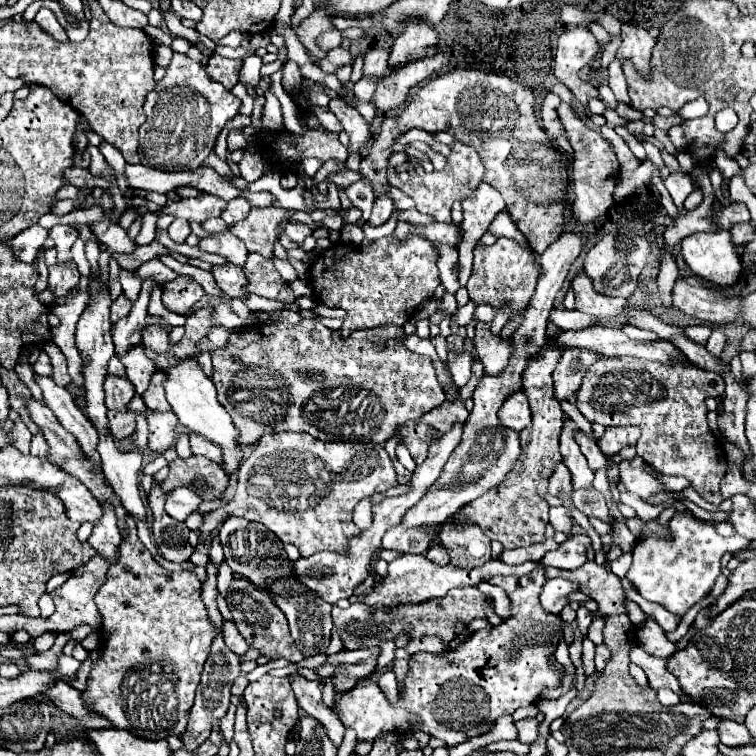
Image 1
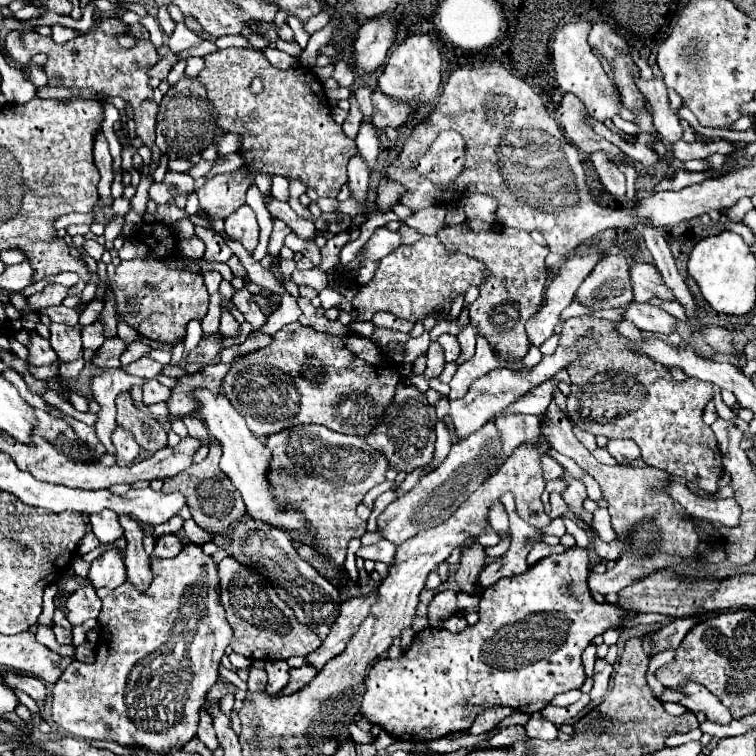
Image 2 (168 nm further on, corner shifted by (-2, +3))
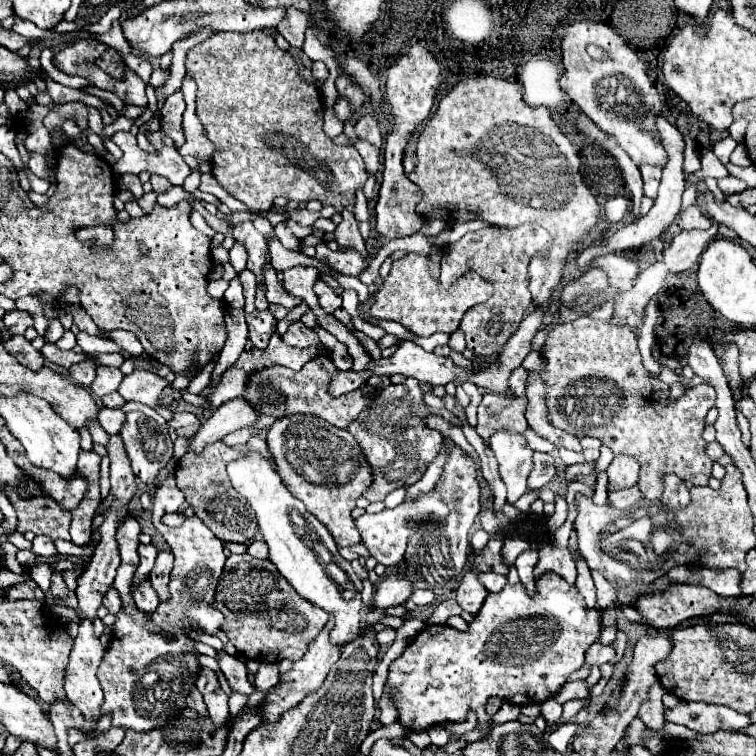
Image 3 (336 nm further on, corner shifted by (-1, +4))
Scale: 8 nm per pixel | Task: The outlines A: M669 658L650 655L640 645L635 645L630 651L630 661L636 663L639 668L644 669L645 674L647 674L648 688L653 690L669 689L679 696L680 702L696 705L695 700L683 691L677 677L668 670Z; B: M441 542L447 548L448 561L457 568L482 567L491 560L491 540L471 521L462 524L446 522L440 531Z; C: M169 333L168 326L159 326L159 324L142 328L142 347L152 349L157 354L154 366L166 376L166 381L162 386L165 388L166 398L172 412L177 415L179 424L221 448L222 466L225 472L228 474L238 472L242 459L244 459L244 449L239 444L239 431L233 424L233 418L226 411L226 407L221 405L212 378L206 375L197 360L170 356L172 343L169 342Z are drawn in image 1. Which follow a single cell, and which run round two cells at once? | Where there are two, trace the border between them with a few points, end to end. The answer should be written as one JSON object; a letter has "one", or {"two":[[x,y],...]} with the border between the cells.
{"A":"one","B":"one","C":"one"}

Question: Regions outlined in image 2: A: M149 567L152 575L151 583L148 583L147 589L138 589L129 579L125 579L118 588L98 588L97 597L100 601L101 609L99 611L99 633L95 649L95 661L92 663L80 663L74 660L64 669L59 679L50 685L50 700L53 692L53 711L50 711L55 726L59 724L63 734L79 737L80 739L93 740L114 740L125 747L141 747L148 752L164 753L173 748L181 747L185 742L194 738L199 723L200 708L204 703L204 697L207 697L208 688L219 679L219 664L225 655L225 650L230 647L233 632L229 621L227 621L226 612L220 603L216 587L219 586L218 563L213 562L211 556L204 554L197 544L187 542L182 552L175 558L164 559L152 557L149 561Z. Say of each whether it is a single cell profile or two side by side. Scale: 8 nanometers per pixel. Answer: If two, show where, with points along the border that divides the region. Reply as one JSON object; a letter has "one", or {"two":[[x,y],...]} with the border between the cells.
{"A":"one"}

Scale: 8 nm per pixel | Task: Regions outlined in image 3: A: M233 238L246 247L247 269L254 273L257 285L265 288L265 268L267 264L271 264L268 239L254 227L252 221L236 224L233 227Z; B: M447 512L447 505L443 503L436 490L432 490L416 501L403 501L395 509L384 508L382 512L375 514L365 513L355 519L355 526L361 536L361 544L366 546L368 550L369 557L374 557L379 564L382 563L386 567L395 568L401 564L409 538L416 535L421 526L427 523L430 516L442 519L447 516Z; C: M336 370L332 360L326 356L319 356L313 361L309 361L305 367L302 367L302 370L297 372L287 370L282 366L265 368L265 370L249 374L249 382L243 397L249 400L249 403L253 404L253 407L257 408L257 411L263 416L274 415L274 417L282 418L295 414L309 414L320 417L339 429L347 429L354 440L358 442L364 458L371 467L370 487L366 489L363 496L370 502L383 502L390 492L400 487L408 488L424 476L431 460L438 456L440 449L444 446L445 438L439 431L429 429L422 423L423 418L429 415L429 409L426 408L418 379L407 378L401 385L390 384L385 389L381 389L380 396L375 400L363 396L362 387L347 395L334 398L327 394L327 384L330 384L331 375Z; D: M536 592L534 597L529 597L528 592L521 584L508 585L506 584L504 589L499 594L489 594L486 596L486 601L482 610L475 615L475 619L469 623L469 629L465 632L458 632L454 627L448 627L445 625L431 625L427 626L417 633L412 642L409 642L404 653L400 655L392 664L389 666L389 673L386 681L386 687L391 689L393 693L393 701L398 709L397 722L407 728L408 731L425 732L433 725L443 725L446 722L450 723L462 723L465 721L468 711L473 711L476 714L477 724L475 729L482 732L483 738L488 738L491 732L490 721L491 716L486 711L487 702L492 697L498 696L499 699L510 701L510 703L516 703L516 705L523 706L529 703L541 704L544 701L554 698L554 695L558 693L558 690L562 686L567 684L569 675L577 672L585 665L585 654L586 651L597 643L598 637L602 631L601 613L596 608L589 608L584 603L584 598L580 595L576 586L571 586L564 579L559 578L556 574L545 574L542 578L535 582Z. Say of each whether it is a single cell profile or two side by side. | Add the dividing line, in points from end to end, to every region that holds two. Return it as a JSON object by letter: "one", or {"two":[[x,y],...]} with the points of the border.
{"A":"one","B":"one","C":{"two":[[371,400],[369,405],[347,425],[347,428]]},"D":"one"}

